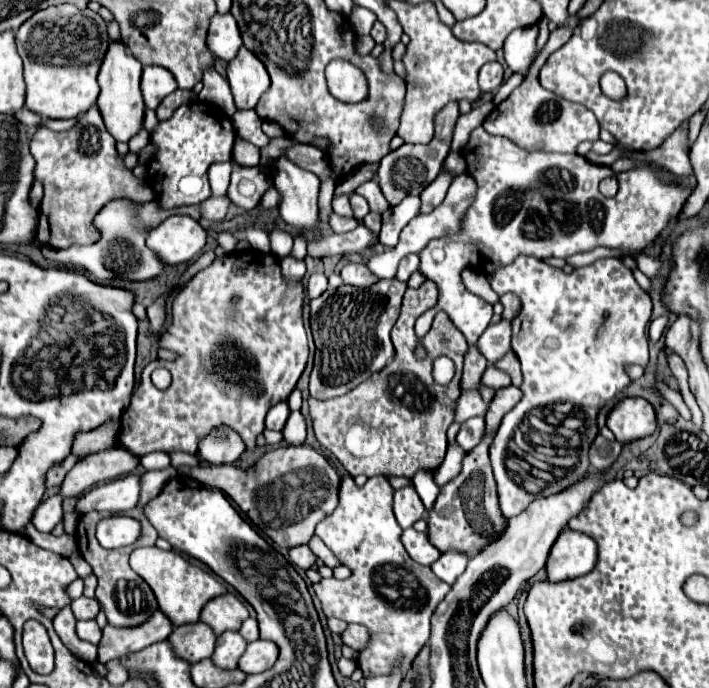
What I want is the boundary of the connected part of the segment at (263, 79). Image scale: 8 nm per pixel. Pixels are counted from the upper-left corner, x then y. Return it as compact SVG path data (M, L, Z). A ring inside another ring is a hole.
M242 46L234 60L228 62L228 82L234 94L236 108L254 108L260 96L270 86L270 76L260 58Z

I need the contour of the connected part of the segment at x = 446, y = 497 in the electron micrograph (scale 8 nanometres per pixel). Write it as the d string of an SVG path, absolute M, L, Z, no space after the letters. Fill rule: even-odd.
M508 386L502 390L496 390L496 396L492 398L488 412L486 412L486 436L482 436L480 444L472 448L464 458L462 458L462 470L458 476L454 476L450 482L440 486L440 494L428 512L428 540L440 550L460 550L466 552L468 556L474 556L480 552L492 538L498 536L498 532L504 530L506 518L498 512L498 496L496 496L496 484L494 484L494 474L490 468L490 458L488 458L488 448L490 440L494 438L494 432L498 430L500 420L508 410L518 404L522 392L516 386Z

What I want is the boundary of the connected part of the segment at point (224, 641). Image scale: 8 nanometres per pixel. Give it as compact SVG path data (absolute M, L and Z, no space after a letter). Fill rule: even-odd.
M224 632L216 638L216 648L212 654L212 662L222 670L234 670L238 666L238 658L246 650L246 640L238 636L238 632Z

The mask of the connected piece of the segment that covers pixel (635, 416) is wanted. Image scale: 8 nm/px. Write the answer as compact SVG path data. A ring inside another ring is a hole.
M624 398L610 410L606 426L614 432L618 442L630 444L656 430L656 412L646 398Z

